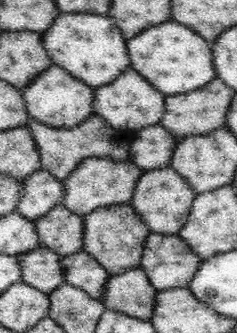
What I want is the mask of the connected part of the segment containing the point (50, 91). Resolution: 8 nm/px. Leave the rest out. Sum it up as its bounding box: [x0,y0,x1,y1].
[20,65,95,128]

